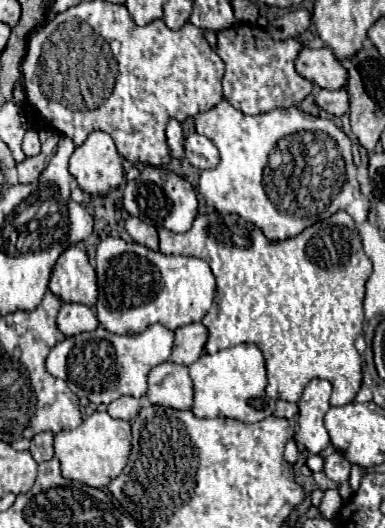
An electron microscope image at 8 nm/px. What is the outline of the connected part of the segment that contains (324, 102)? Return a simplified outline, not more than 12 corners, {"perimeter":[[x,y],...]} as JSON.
{"perimeter":[[346,88],[320,90],[316,104],[334,116],[350,108]]}

